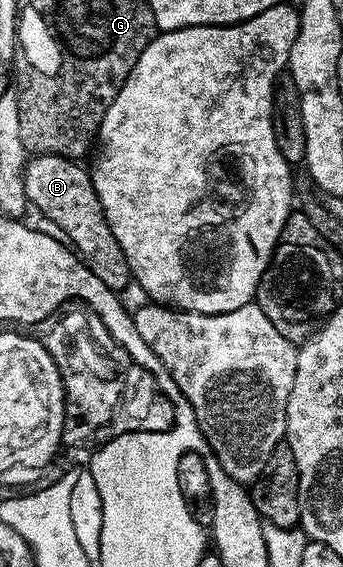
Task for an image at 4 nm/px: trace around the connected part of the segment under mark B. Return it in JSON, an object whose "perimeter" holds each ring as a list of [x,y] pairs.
{"perimeter":[[[39,154],[31,157],[22,171],[26,201],[39,210],[43,218],[54,221],[68,239],[82,263],[104,284],[115,292],[122,292],[126,285],[131,285],[130,265],[116,240],[112,228],[102,211],[96,188],[90,179],[90,170],[82,167],[75,159],[61,158],[55,154]]]}

